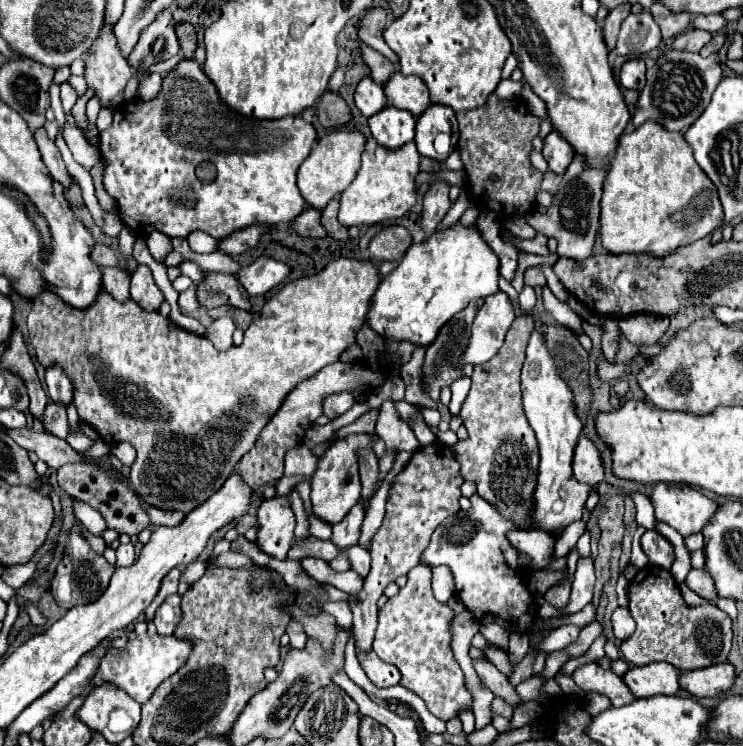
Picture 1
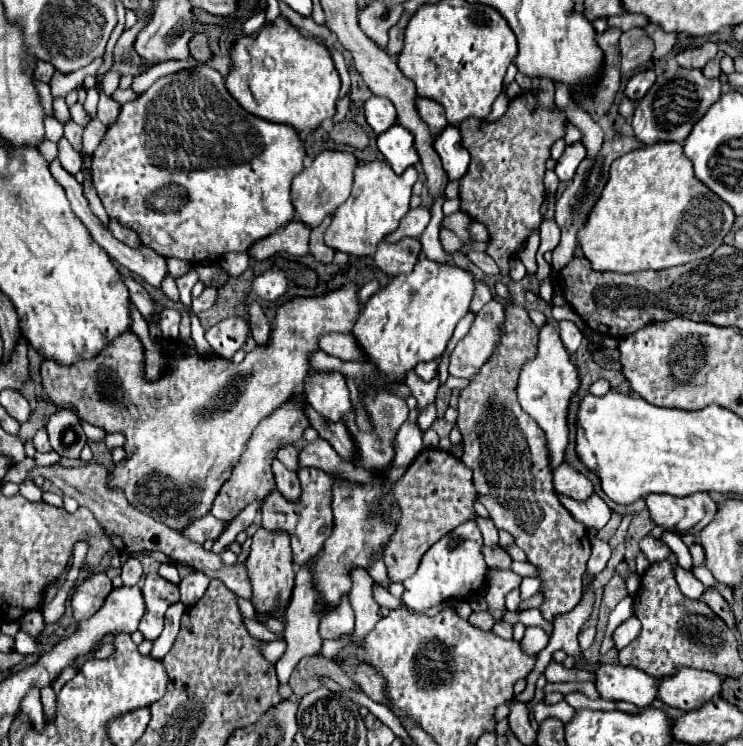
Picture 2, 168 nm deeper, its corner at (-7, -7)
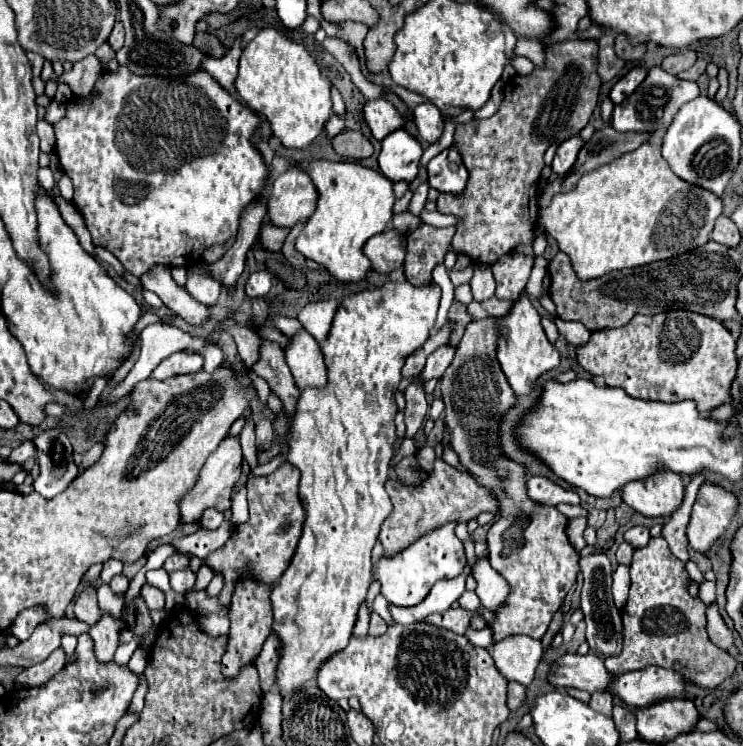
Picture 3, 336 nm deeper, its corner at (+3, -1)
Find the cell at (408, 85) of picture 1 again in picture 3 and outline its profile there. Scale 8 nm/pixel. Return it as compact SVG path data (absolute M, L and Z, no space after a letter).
M423 102L413 110L413 118L415 124L419 128L419 136L425 142L437 142L441 132L443 132L443 116L441 112L431 104L431 102Z

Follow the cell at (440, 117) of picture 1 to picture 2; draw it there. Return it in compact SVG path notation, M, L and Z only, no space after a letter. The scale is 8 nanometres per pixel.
M455 126L447 128L439 140L435 140L435 150L441 156L443 170L449 180L461 180L469 166L469 152L461 146L461 134Z

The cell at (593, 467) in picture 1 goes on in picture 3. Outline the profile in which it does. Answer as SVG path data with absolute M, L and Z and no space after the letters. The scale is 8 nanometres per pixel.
M529 476L527 488L529 488L529 496L541 504L557 506L561 502L567 502L567 504L579 504L581 502L577 492L567 490L567 488L555 484L553 480L545 478L545 476Z

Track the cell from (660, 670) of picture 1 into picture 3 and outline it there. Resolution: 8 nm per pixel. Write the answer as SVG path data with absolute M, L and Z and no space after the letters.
M589 652L585 656L581 656L581 654L565 654L565 656L561 656L557 660L555 670L549 674L549 682L555 684L557 688L573 686L573 688L579 688L579 690L587 690L589 694L593 694L593 692L607 692L609 678L613 678L613 676L609 674L609 670L605 670L603 658L593 654L593 652Z

